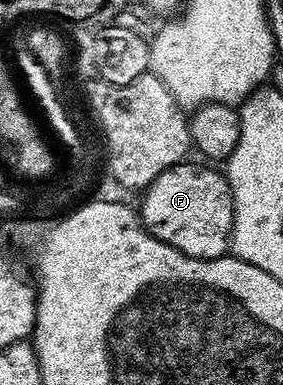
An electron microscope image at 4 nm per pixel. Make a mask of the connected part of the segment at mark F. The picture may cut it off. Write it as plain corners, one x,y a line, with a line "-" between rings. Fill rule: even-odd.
192,162
178,164
157,178
146,189
141,219
143,227
168,249
176,248
195,262
220,260
228,255
235,209
227,181
222,175
198,168

